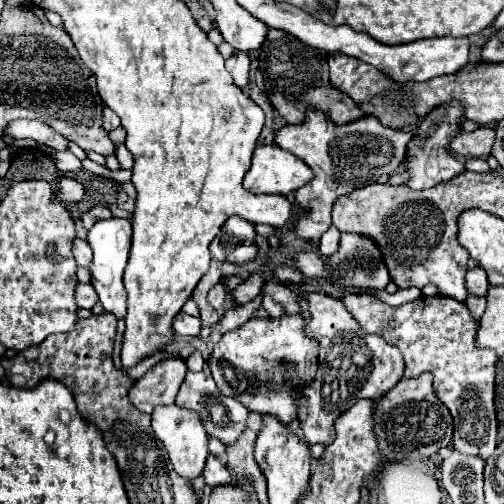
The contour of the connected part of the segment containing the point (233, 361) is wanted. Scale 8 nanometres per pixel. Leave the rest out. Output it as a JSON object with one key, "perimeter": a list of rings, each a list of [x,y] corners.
{"perimeter":[[[284,315],[284,319],[252,317],[242,327],[222,335],[210,359],[216,385],[228,397],[240,399],[248,411],[276,415],[280,423],[296,421],[296,395],[316,377],[320,343],[304,333],[304,315]]]}

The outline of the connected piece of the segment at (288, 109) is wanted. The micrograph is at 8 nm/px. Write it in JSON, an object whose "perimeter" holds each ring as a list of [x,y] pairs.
{"perimeter":[[[268,29],[266,41],[260,47],[258,69],[264,75],[266,97],[274,109],[286,119],[286,123],[302,123],[306,107],[316,107],[324,111],[334,123],[346,123],[364,117],[364,113],[354,105],[354,101],[332,87],[328,77],[328,53],[300,43],[296,37],[280,29]]]}

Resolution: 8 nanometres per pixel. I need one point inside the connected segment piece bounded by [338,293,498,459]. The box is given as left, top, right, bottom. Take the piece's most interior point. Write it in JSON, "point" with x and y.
{"point":[436,334]}

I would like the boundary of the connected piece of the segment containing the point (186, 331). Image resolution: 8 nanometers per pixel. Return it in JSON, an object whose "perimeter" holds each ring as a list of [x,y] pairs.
{"perimeter":[[[178,313],[176,319],[172,319],[172,327],[174,327],[174,333],[182,335],[182,337],[196,337],[200,333],[200,329],[202,329],[200,319],[190,317],[186,313]]]}

